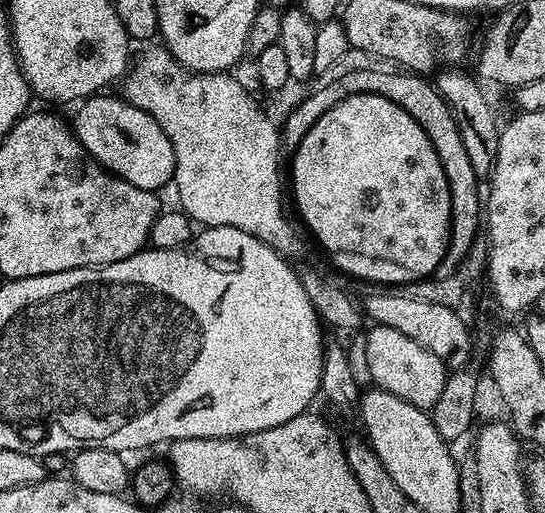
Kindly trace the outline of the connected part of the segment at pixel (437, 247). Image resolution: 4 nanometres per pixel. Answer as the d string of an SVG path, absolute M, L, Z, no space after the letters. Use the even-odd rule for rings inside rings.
M353 95L344 101L340 101L308 133L304 133L304 141L292 153L294 164L290 167L290 179L294 182L294 203L298 206L298 211L302 214L302 219L306 222L306 227L318 238L318 243L322 247L329 244L331 247L349 247L359 251L369 251L373 255L383 255L392 261L399 262L406 269L414 270L422 277L430 277L437 272L440 261L444 257L446 247L450 243L450 210L452 201L448 193L448 177L444 177L444 165L440 165L440 157L436 157L436 149L432 149L432 141L428 141L428 133L400 109L388 97L379 95Z

